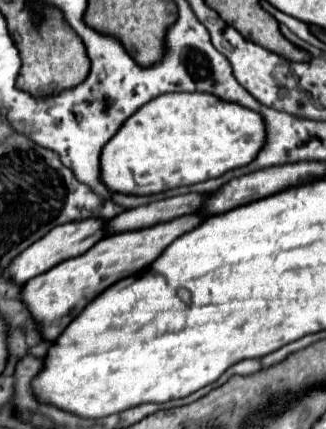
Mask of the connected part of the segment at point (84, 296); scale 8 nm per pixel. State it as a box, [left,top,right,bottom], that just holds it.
[23,213,207,341]

